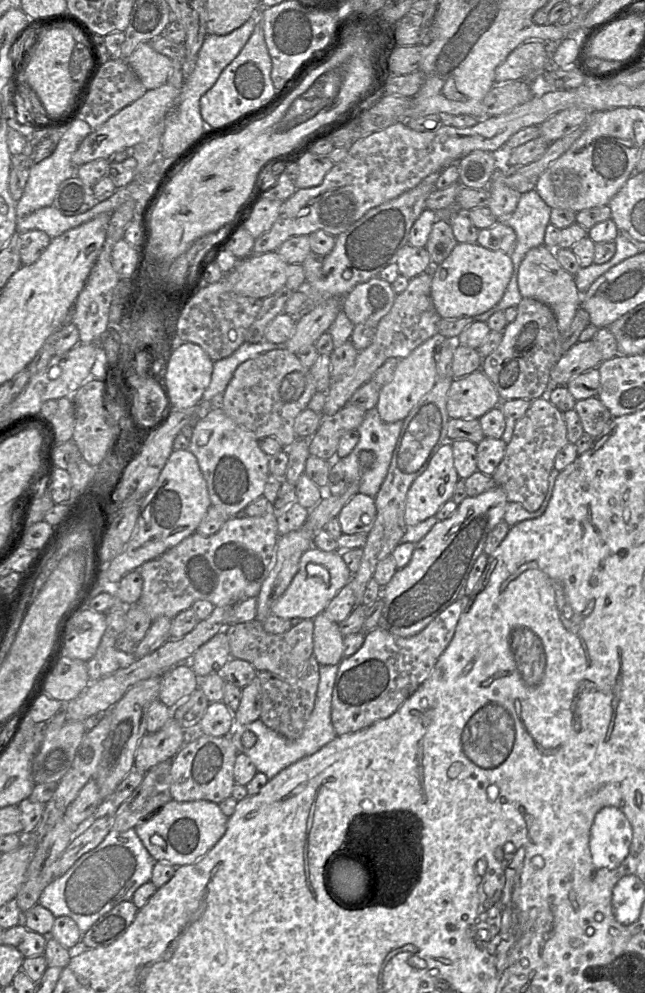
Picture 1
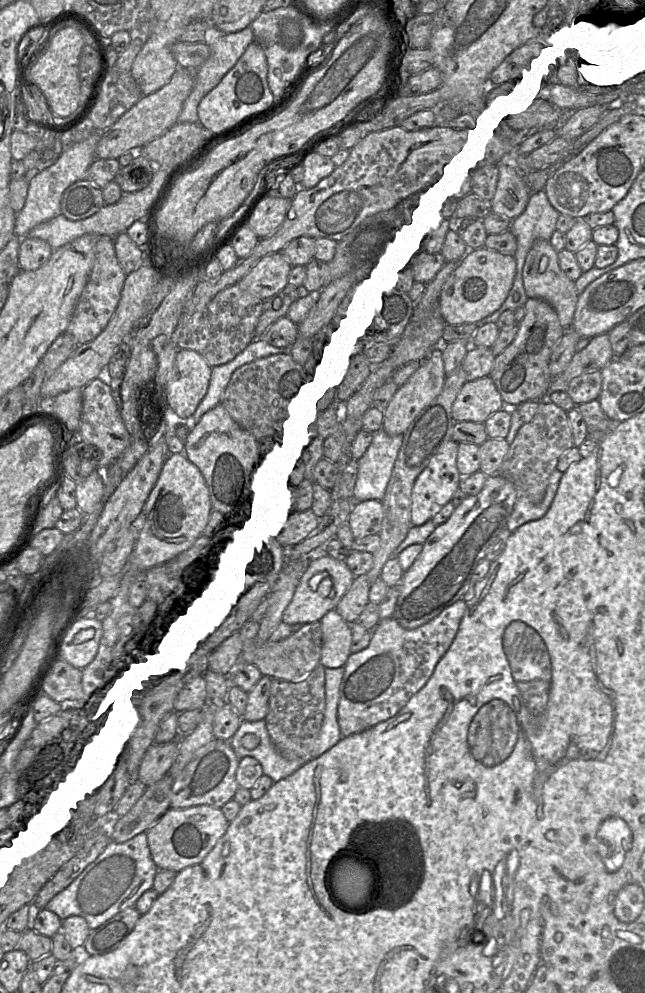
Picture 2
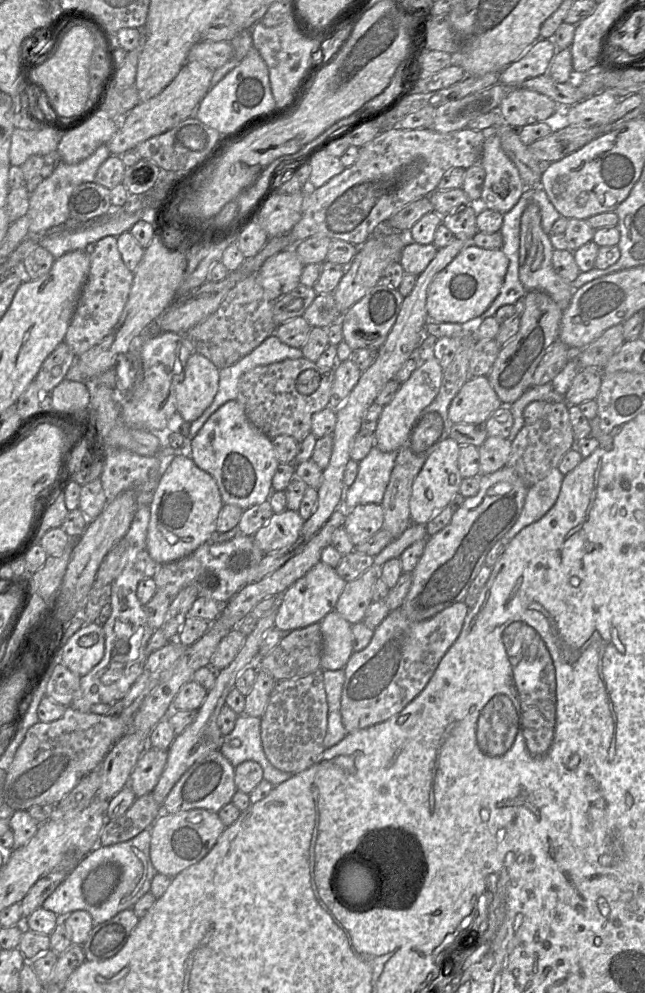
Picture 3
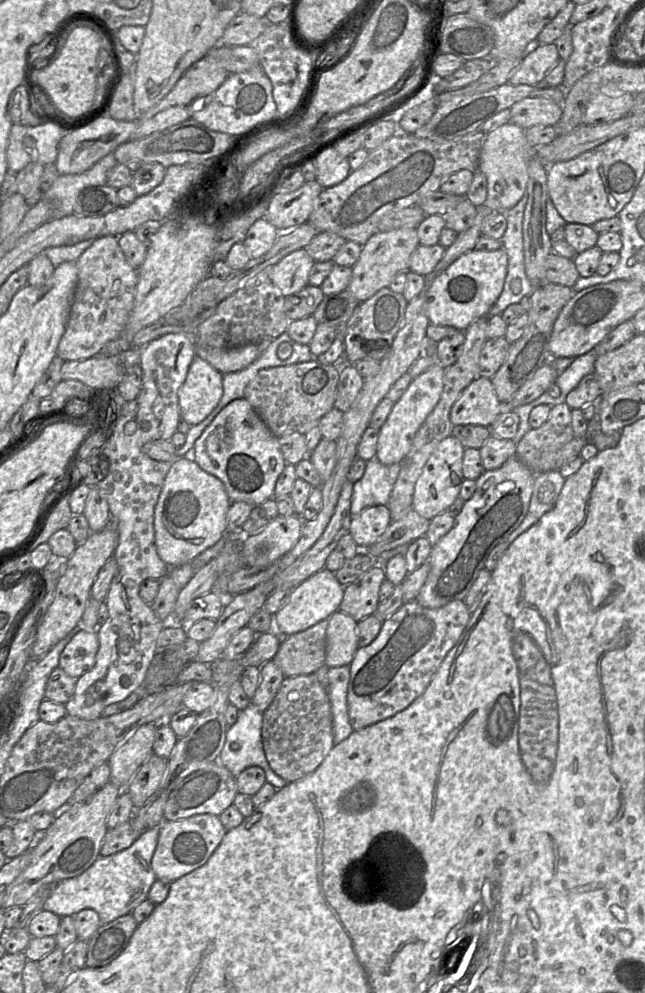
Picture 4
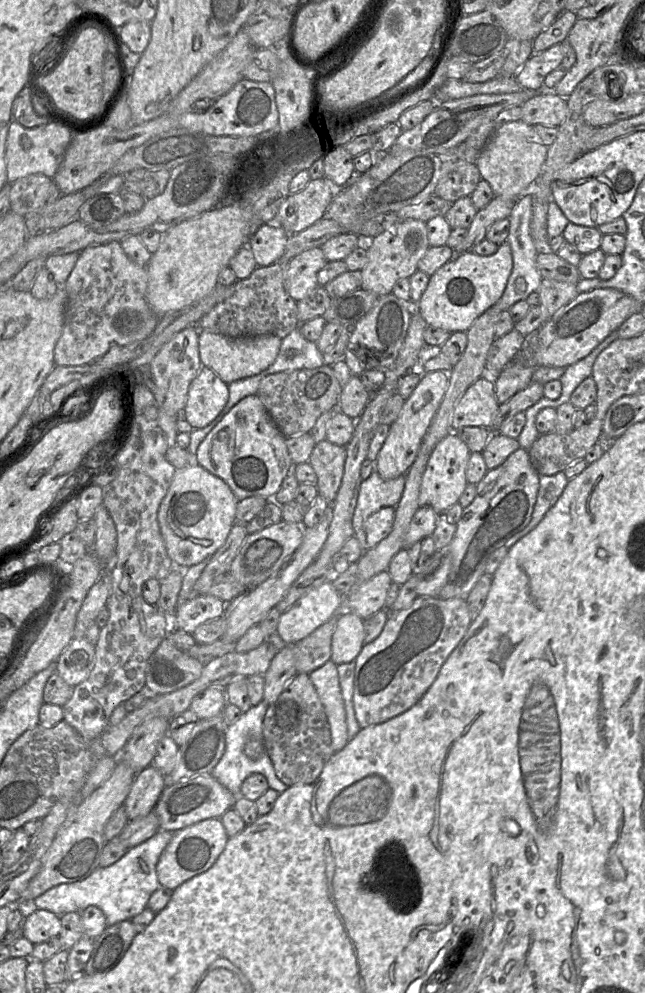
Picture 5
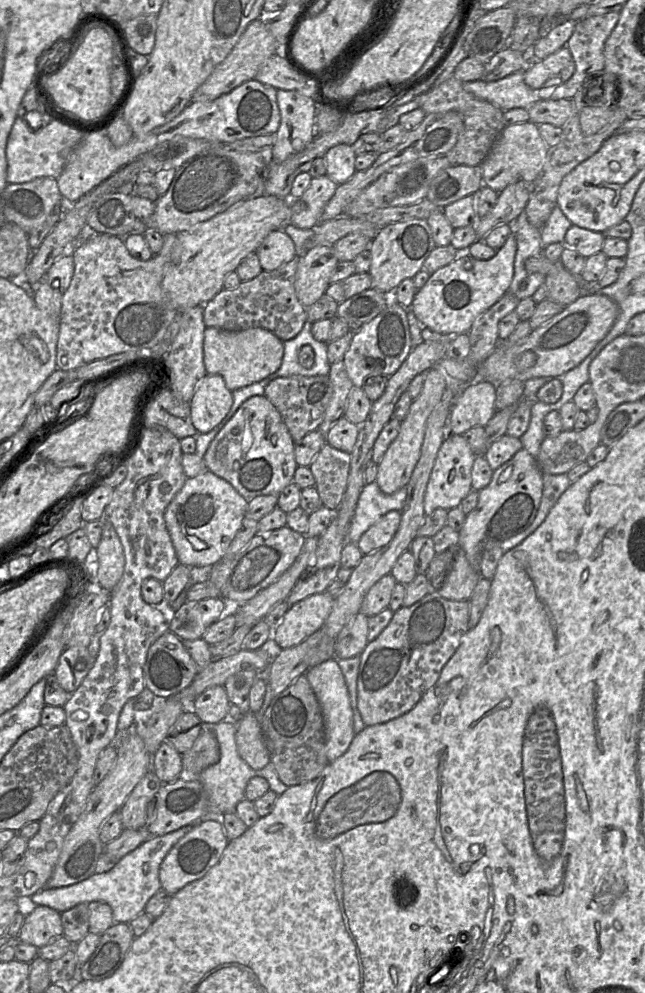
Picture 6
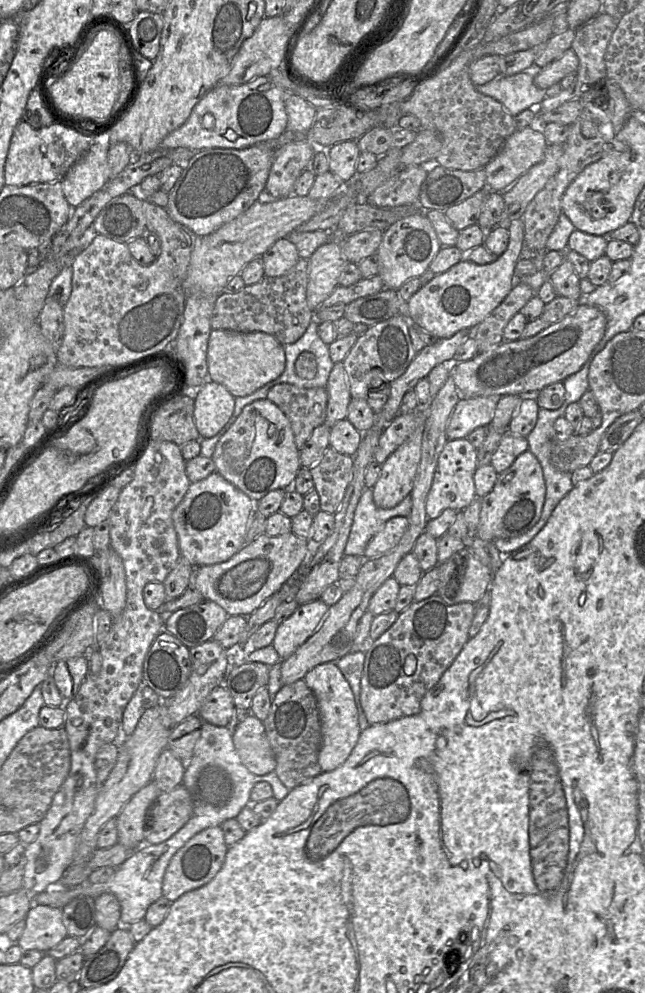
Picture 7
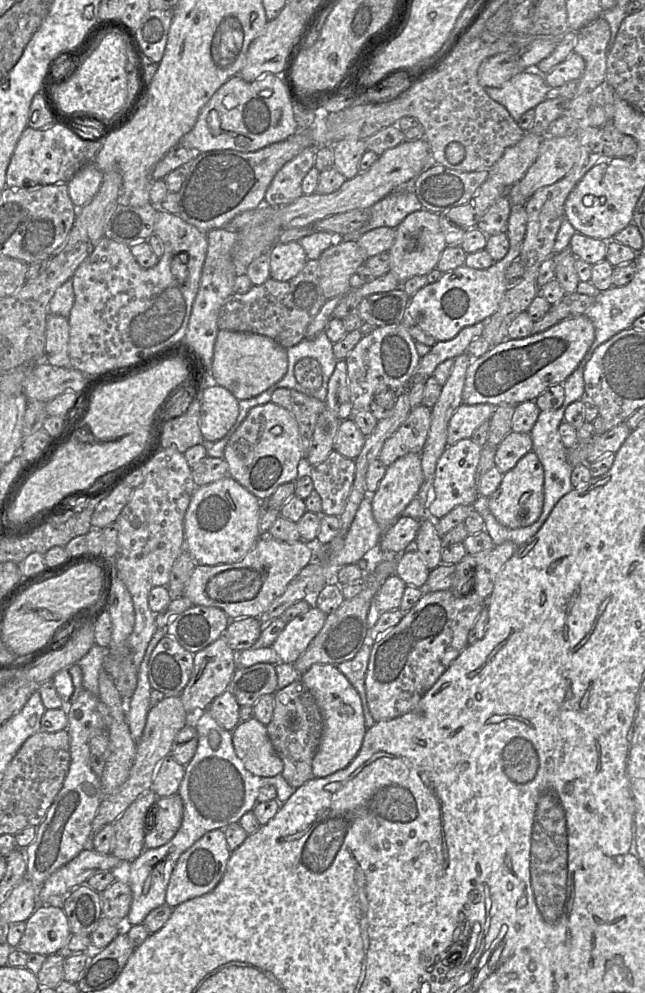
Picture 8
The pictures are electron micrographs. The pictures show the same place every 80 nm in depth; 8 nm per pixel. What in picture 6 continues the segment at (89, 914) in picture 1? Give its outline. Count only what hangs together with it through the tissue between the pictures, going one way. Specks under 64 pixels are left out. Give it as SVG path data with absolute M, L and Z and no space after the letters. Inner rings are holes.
M185 826L162 836L150 836L135 850L120 859L110 871L94 873L89 878L66 887L42 889L34 894L25 906L46 906L61 914L81 903L102 901L112 908L115 923L129 923L143 913L148 900L160 890L159 869L163 859L193 826Z

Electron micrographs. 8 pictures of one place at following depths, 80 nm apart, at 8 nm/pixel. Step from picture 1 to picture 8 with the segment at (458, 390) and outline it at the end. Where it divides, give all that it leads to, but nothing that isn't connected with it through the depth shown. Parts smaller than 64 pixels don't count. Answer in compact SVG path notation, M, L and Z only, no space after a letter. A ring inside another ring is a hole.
M461 403L450 418L447 430L447 446L462 439L471 438L474 431L485 421L490 420L496 406L481 403L467 405Z

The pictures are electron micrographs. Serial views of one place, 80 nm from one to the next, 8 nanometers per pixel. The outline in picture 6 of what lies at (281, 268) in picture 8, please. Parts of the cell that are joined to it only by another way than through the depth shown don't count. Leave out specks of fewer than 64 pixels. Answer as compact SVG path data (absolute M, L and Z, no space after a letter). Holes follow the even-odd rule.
M283 231L270 232L256 250L264 271L273 271L296 257L293 240Z

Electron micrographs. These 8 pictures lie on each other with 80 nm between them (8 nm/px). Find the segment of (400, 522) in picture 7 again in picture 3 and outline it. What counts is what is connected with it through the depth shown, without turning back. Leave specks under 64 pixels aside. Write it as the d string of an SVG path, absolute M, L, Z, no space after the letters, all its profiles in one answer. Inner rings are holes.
M360 504L346 512L343 528L354 545L360 544L382 529L384 512L381 504Z

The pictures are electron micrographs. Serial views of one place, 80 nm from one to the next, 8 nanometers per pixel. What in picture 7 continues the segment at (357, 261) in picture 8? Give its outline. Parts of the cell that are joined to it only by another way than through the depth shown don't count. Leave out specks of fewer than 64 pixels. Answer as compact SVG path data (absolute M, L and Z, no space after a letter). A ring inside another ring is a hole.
M337 241L320 246L308 261L306 299L309 308L314 311L339 285L340 274L349 261L343 256L341 244Z

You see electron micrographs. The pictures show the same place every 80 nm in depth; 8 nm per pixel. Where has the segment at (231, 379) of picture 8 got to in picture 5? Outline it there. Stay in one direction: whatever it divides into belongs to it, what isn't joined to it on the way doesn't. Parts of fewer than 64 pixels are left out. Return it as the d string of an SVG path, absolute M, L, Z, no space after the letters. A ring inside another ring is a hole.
M200 330L199 356L202 366L213 370L226 384L261 373L276 359L281 346L281 339L274 335L252 337L228 337Z

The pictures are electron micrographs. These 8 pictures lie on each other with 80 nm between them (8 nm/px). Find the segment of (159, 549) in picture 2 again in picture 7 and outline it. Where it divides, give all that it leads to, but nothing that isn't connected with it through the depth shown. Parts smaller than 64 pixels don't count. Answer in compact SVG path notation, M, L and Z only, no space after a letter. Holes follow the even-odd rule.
M218 472L191 483L172 514L180 555L193 567L229 560L246 544L246 532L255 502Z

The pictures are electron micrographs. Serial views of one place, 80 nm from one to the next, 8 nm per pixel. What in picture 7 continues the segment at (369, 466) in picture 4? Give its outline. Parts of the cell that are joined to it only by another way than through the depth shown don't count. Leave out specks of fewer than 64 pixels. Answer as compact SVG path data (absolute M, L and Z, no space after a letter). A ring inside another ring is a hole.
M365 488L354 512L344 555L363 557L367 544L383 529L385 523L396 516L408 518L411 507L412 500L408 495L393 508L379 508L374 503L372 488Z

